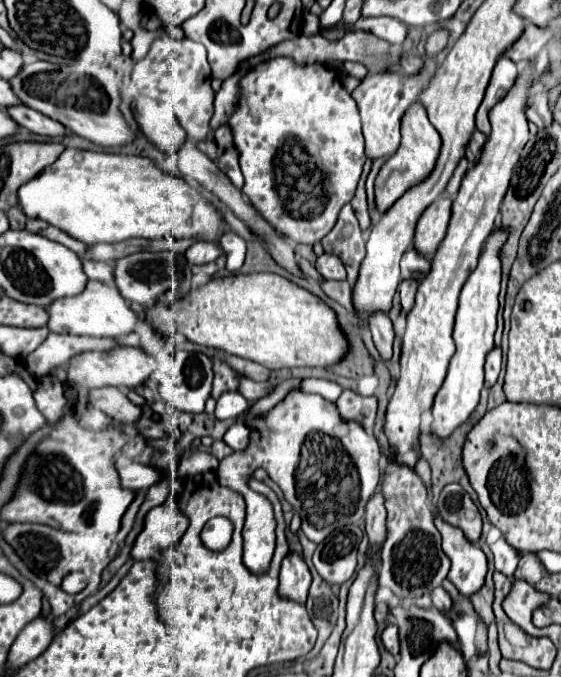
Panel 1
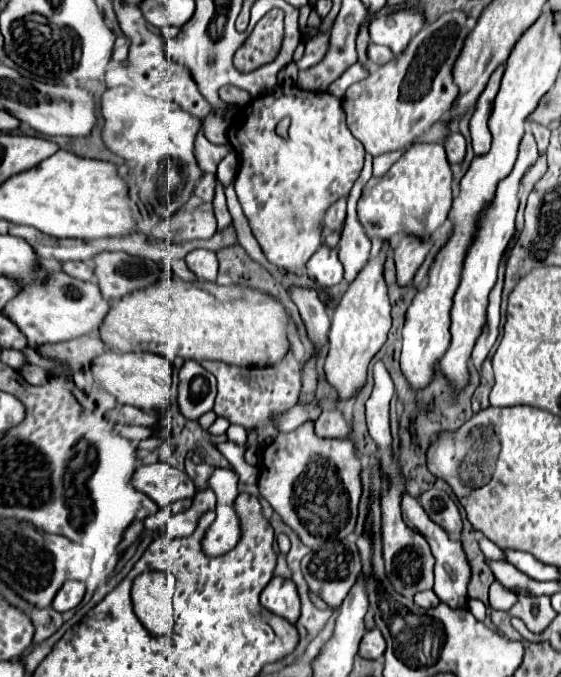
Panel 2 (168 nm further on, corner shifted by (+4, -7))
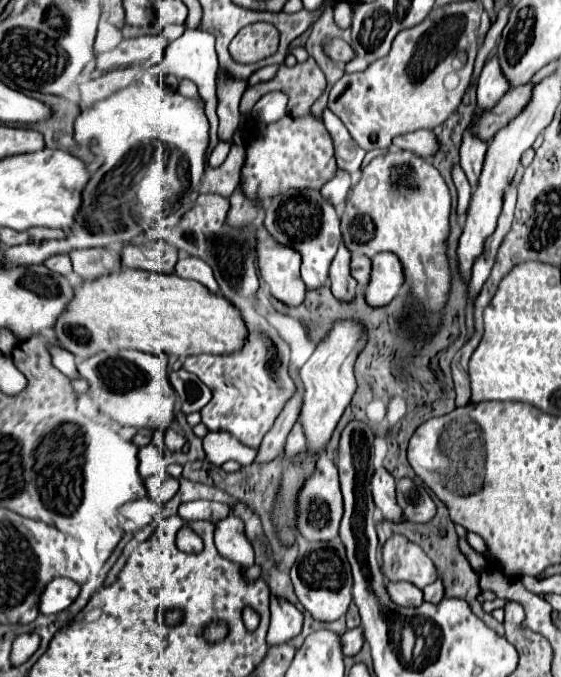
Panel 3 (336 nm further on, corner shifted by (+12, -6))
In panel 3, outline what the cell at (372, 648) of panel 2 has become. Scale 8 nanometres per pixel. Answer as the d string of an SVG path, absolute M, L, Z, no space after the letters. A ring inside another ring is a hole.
M360 627L350 629L342 635L342 653L344 655L356 655L364 645L364 631Z

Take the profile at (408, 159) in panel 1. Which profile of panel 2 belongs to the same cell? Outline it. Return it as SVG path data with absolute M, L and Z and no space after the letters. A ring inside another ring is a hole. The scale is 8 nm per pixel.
M414 144L402 154L392 168L380 176L368 180L358 200L358 220L366 236L392 240L394 236L408 234L420 240L432 238L440 228L452 206L452 172L444 156L442 144Z

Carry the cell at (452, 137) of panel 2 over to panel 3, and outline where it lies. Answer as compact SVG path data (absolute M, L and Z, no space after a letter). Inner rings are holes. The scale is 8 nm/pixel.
M420 129L420 131L414 131L414 133L400 135L392 143L396 147L414 151L414 153L418 153L424 159L432 159L438 153L438 149L440 149L440 141L434 135L434 131L430 131L430 129Z

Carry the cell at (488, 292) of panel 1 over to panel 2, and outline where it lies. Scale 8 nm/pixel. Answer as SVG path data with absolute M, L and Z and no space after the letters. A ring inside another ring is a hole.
M524 132L520 146L518 146L518 158L512 168L512 172L498 182L496 192L492 202L484 206L480 212L480 218L476 222L476 232L472 238L472 244L468 246L468 252L464 256L464 268L462 268L462 280L454 296L454 306L452 306L452 342L450 348L446 350L444 358L440 360L440 368L444 376L454 384L454 388L464 388L468 384L468 360L472 354L472 348L476 344L476 338L480 336L480 328L484 326L486 320L486 306L488 306L488 294L496 284L496 272L498 272L498 262L500 256L508 244L508 240L514 234L514 220L518 212L518 184L526 170L536 162L538 150L536 150L536 140L532 132Z

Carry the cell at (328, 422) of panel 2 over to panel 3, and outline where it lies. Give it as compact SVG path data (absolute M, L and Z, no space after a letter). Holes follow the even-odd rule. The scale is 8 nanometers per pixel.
M298 421L298 423L294 425L294 429L290 431L288 441L286 441L286 445L284 445L284 451L286 451L284 461L286 461L288 457L292 457L292 455L304 451L304 447L306 447L306 435L304 435L304 429L300 427L300 421Z

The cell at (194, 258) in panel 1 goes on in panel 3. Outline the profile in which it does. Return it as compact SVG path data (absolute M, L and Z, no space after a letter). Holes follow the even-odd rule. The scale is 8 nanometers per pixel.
M180 257L180 261L176 263L176 271L174 271L178 277L184 277L184 279L194 279L202 285L206 285L210 291L218 291L218 283L212 275L212 269L208 267L206 261L202 259L196 259L196 257Z

